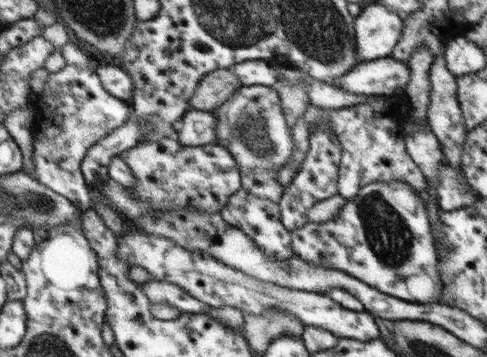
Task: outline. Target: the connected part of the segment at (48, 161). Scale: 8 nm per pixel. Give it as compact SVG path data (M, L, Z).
M68 64L58 72L49 73L46 85L44 85L44 92L34 95L34 101L38 101L38 99L43 99L45 103L38 108L36 107L32 129L33 147L35 148L32 162L34 162L36 179L49 186L56 193L69 198L71 202L75 202L78 209L83 213L93 207L93 192L91 187L86 185L85 176L81 172L82 161L95 144L114 132L114 129L122 127L126 121L129 121L132 104L130 101L114 97L107 91L94 70Z

